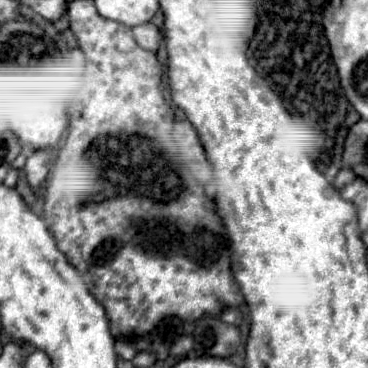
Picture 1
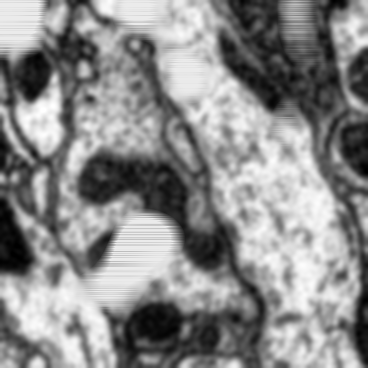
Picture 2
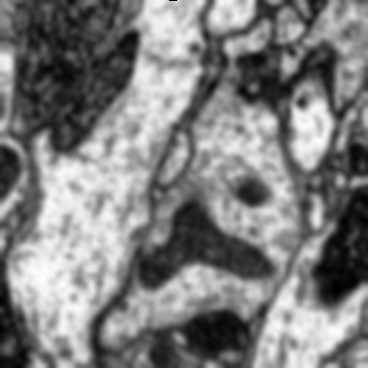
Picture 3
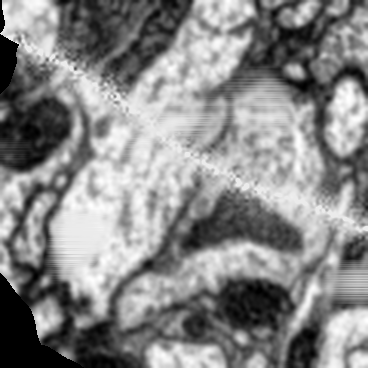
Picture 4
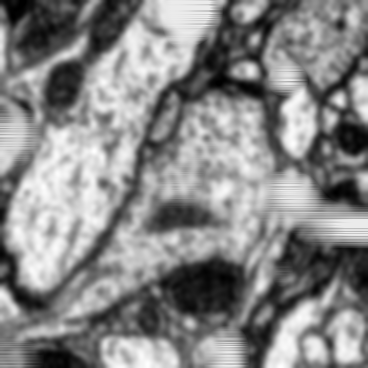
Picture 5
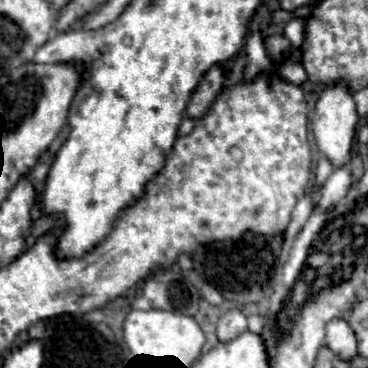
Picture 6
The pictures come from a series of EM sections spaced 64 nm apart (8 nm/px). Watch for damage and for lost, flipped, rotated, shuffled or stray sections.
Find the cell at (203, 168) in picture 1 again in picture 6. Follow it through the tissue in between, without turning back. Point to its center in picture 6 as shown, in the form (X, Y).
(212, 84)

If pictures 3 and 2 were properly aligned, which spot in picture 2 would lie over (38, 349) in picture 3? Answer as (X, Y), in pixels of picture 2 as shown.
(329, 322)

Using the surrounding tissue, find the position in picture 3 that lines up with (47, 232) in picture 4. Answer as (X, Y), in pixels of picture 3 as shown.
(8, 275)

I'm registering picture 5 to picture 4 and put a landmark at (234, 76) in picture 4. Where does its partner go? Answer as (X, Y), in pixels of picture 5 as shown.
(184, 75)

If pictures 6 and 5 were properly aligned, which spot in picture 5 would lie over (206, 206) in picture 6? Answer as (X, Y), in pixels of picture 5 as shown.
(173, 226)

